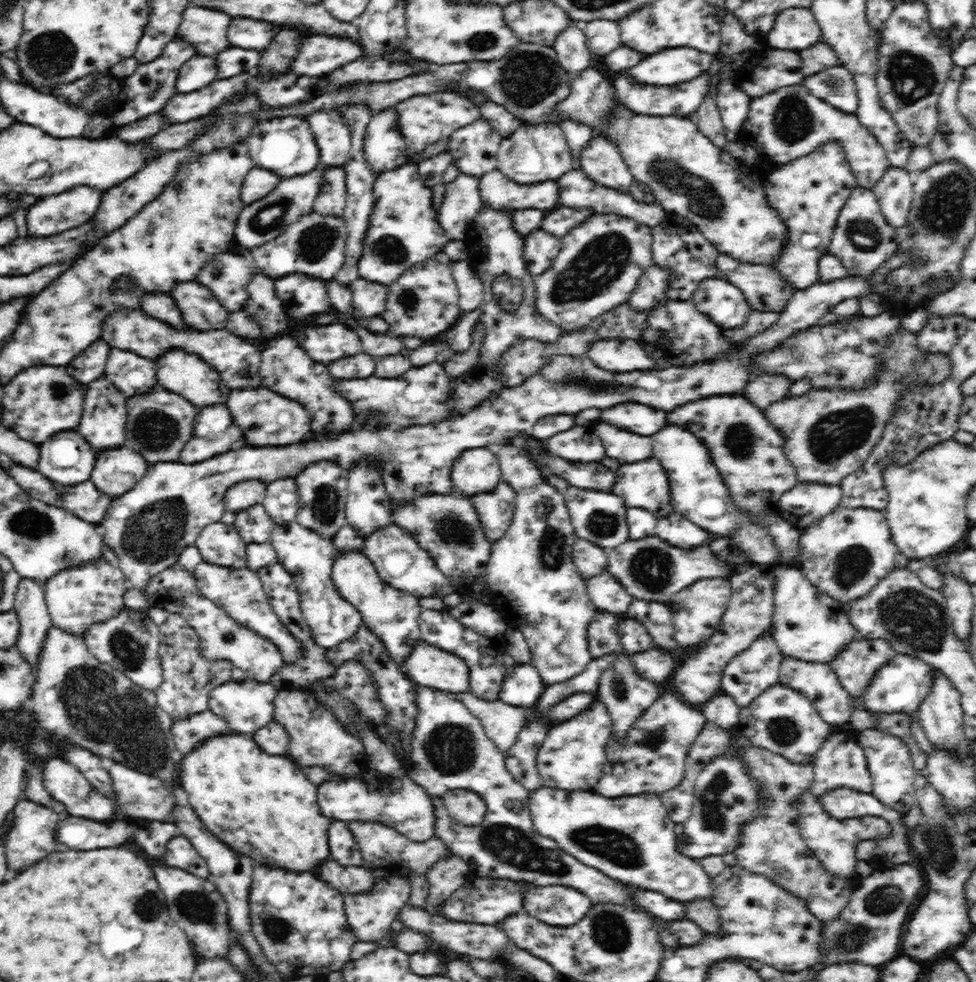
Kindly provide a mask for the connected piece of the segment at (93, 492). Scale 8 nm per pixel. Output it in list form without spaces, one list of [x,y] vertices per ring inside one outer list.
[[[91,479],[78,482],[74,486],[58,486],[63,495],[63,509],[66,512],[95,526],[108,516],[108,509],[114,498],[98,491]]]

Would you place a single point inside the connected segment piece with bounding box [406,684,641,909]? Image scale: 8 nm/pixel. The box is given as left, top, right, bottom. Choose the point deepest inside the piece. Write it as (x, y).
(449, 750)

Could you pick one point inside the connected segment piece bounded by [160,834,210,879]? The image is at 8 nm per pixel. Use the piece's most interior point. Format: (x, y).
(179, 853)

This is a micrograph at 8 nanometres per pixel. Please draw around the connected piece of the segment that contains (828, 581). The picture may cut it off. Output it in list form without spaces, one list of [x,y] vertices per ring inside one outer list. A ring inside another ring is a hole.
[[[838,506],[817,524],[801,531],[798,568],[806,579],[842,603],[866,596],[890,572],[905,569],[909,559],[894,544],[884,511]]]

